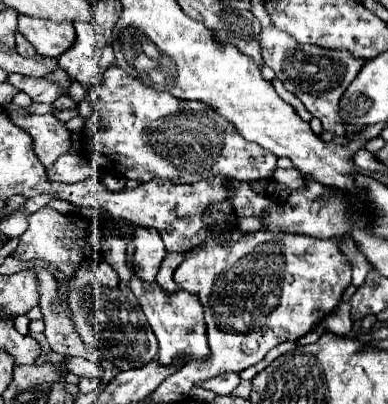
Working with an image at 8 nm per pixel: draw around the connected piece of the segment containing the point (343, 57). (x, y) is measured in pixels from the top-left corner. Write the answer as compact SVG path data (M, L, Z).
M273 25L261 29L259 47L265 65L277 73L277 79L285 85L285 89L289 89L307 107L307 111L311 111L313 117L323 123L321 139L329 143L333 137L343 137L345 127L339 117L339 99L363 63L353 59L347 51L325 51L321 47L301 45L291 35L285 35L285 31L279 31Z

